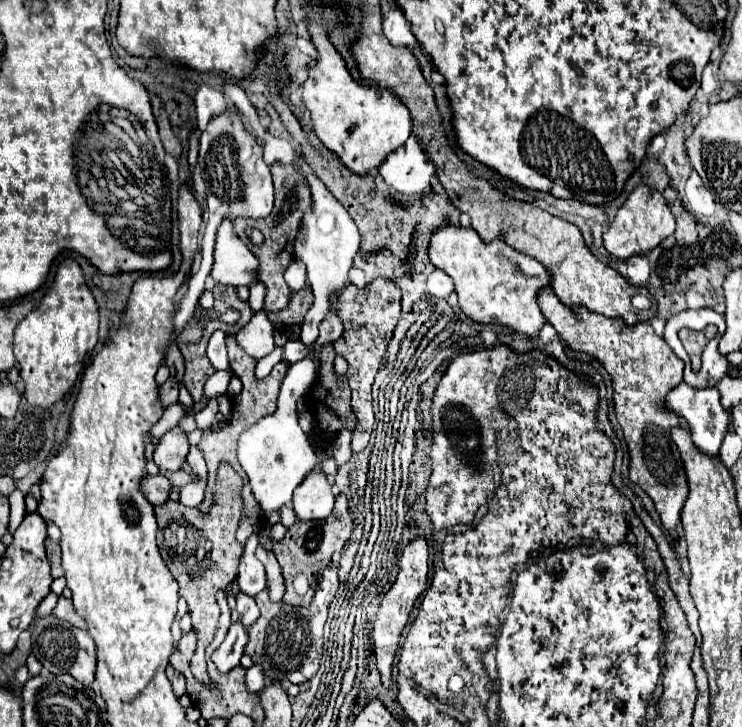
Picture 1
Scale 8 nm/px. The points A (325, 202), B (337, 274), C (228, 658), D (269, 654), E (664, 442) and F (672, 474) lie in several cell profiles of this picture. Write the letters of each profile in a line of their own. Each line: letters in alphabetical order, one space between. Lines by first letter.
A B
C
D
E F

